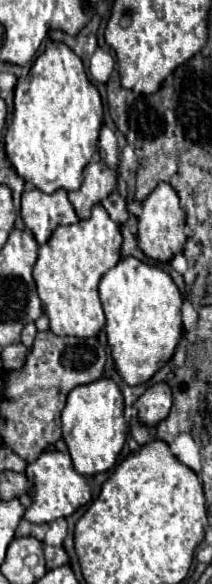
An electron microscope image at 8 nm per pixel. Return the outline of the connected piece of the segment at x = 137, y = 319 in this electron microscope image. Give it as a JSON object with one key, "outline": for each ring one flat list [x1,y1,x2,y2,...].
{"outline":[[125,257,101,277,99,297,107,317,105,333,111,357,119,375,127,385,147,383,173,357,183,335,177,285,165,271,149,267,135,257]]}

